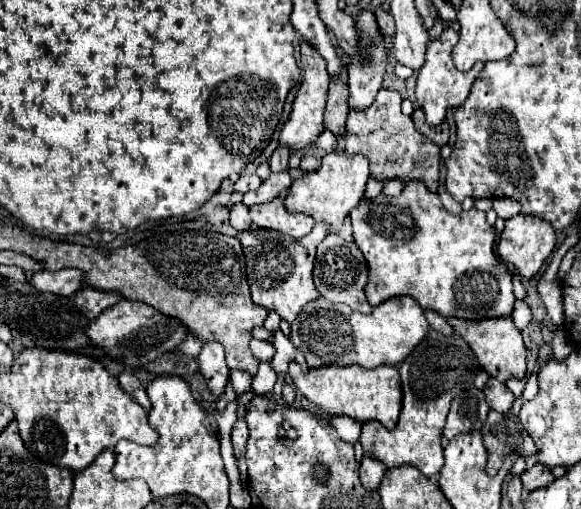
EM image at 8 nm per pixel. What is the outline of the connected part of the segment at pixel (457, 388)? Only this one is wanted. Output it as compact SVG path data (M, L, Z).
M429 331L423 343L399 365L399 373L403 385L403 407L397 427L387 431L381 423L365 423L359 443L367 457L381 461L387 469L409 463L431 479L443 467L441 433L449 405L463 389L473 387L479 363L475 363L473 351L457 335L445 339L445 335L439 335L437 331Z

